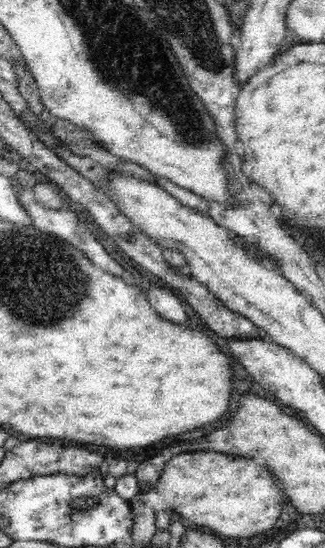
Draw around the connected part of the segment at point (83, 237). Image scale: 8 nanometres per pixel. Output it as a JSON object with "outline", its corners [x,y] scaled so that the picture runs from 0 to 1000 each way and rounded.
{"outline":[[[65,339],[55,349],[55,361],[62,372],[71,376],[71,381],[89,391],[89,396],[98,400],[98,409],[114,414],[114,418],[163,427],[188,434],[191,438],[206,440],[206,443],[225,447],[225,451],[237,453],[249,458],[262,469],[274,469],[298,487],[305,487],[308,495],[342,498],[354,504],[378,502],[378,489],[372,484],[329,462],[323,453],[311,447],[311,443],[292,434],[286,425],[268,416],[255,405],[243,403],[243,396],[231,391],[231,380],[218,381],[145,381],[114,365],[105,358],[105,349],[98,341]]]}

